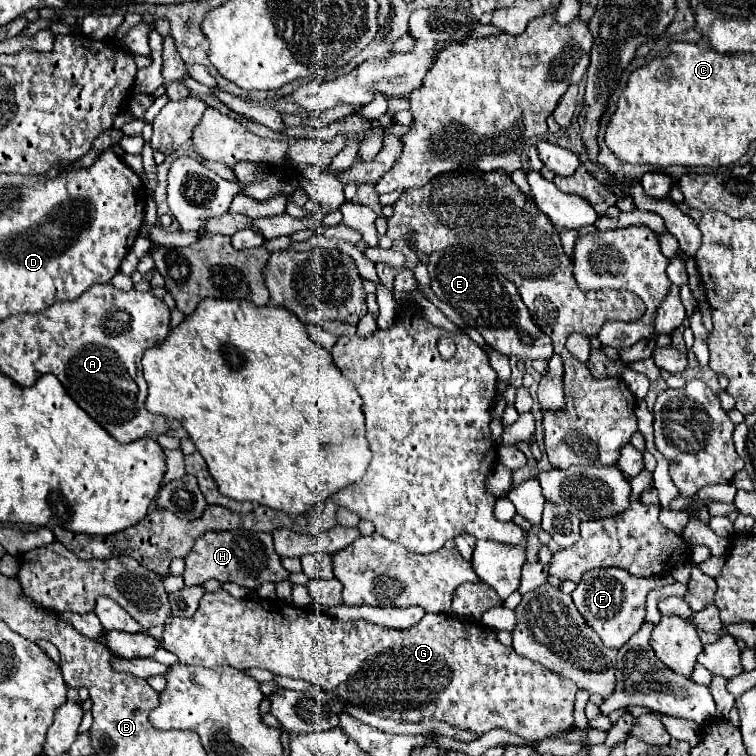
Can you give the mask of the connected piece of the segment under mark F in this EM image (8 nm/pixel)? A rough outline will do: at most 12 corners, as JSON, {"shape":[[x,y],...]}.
{"shape":[[584,572],[574,604],[604,646],[622,648],[644,624],[646,596],[671,574]]}

